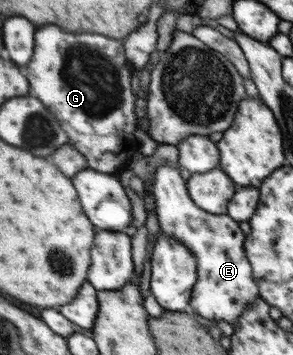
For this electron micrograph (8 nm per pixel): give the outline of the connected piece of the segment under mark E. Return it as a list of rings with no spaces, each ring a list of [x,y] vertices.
[[[158,166],[152,191],[161,231],[184,242],[198,262],[198,281],[194,284],[189,301],[192,312],[204,319],[225,321],[236,327],[238,319],[246,313],[256,298],[260,298],[260,288],[245,256],[245,234],[240,230],[240,221],[227,213],[214,215],[198,207],[189,195],[188,183],[180,176],[180,168]]]

